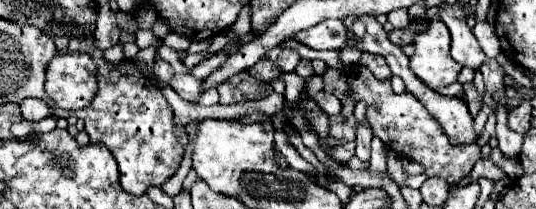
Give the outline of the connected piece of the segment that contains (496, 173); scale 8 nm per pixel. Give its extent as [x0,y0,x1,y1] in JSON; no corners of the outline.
[469,158,507,182]

